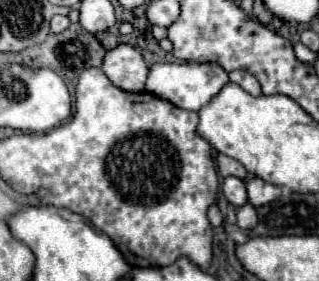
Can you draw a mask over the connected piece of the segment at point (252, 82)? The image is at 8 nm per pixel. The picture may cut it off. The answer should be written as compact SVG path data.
M236 69L230 73L230 81L232 83L238 83L244 91L248 91L250 95L262 95L262 89L260 89L260 83L258 79L248 71L248 69Z

